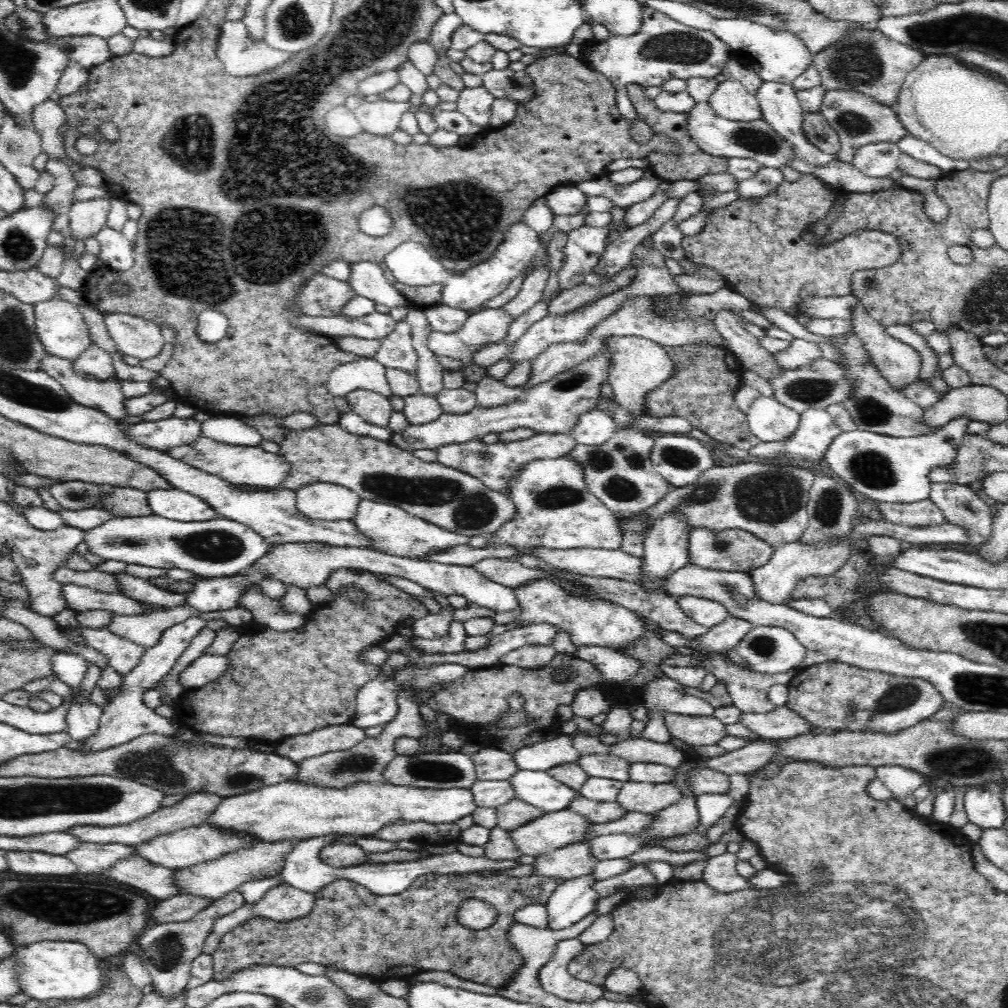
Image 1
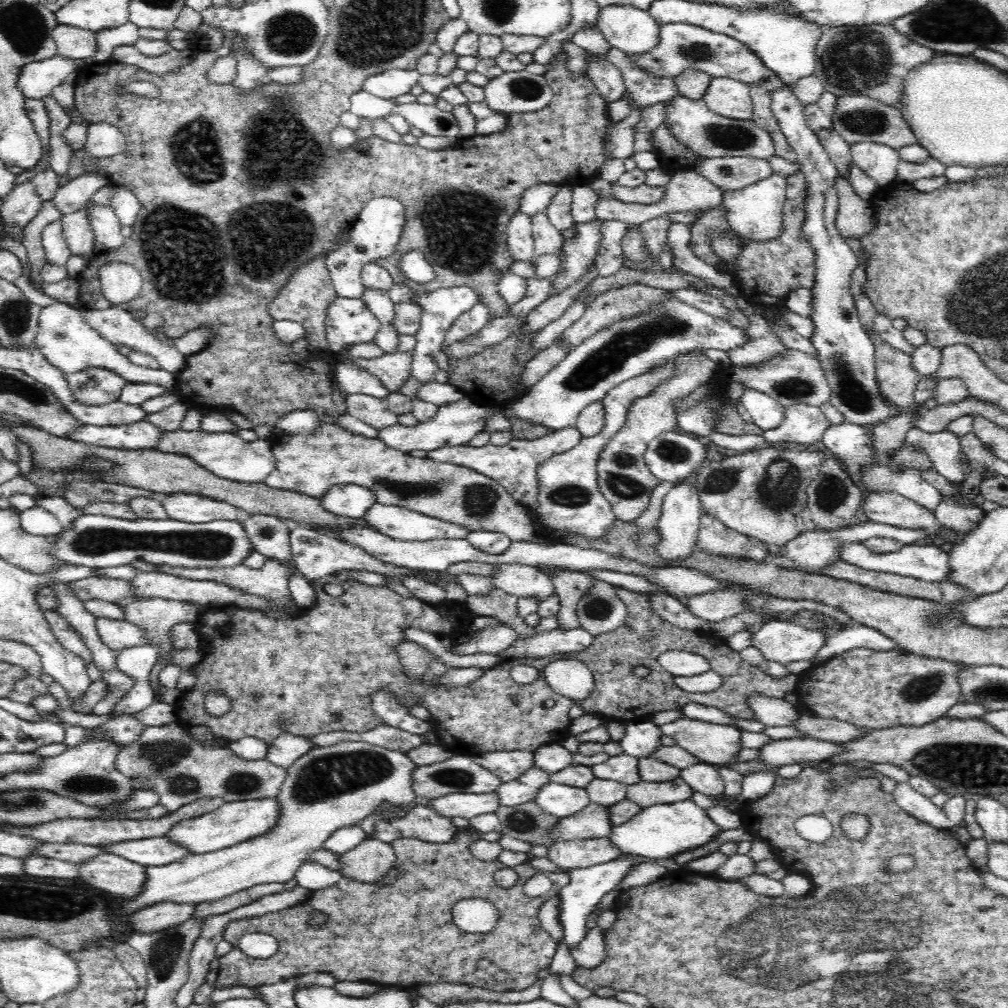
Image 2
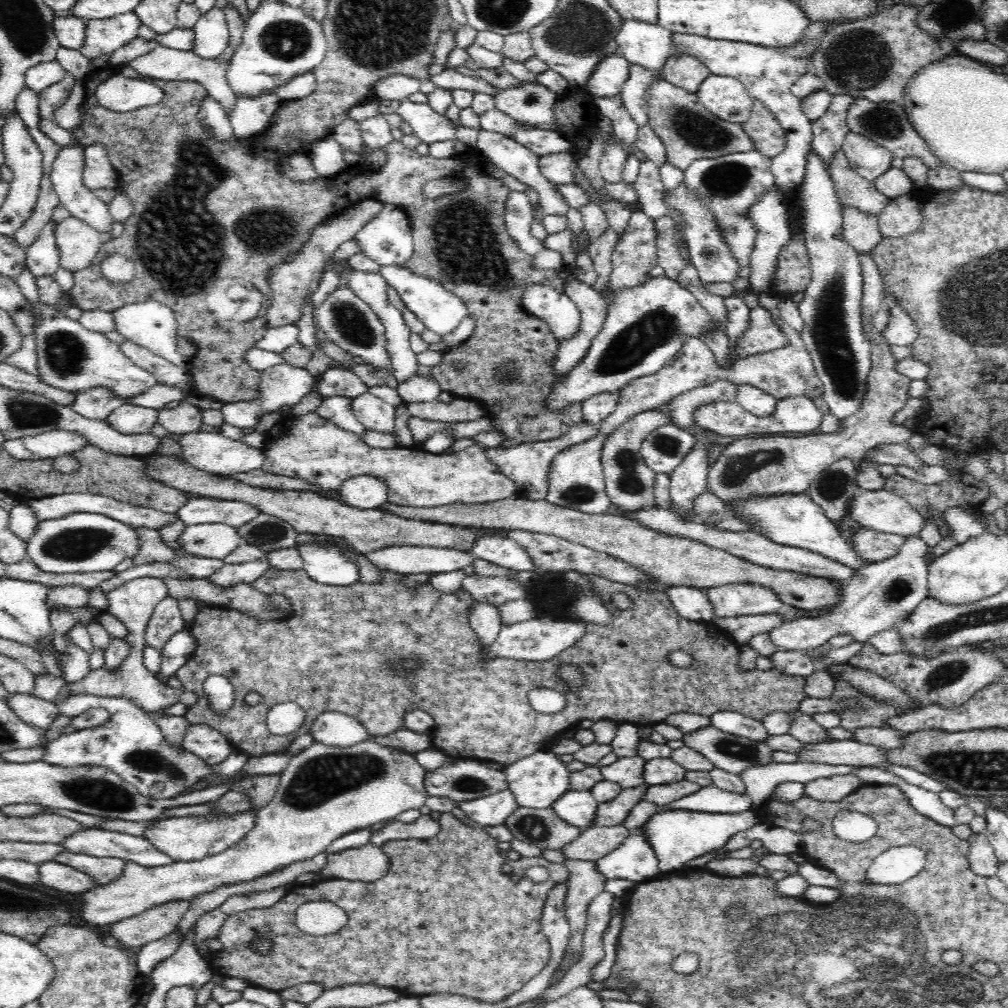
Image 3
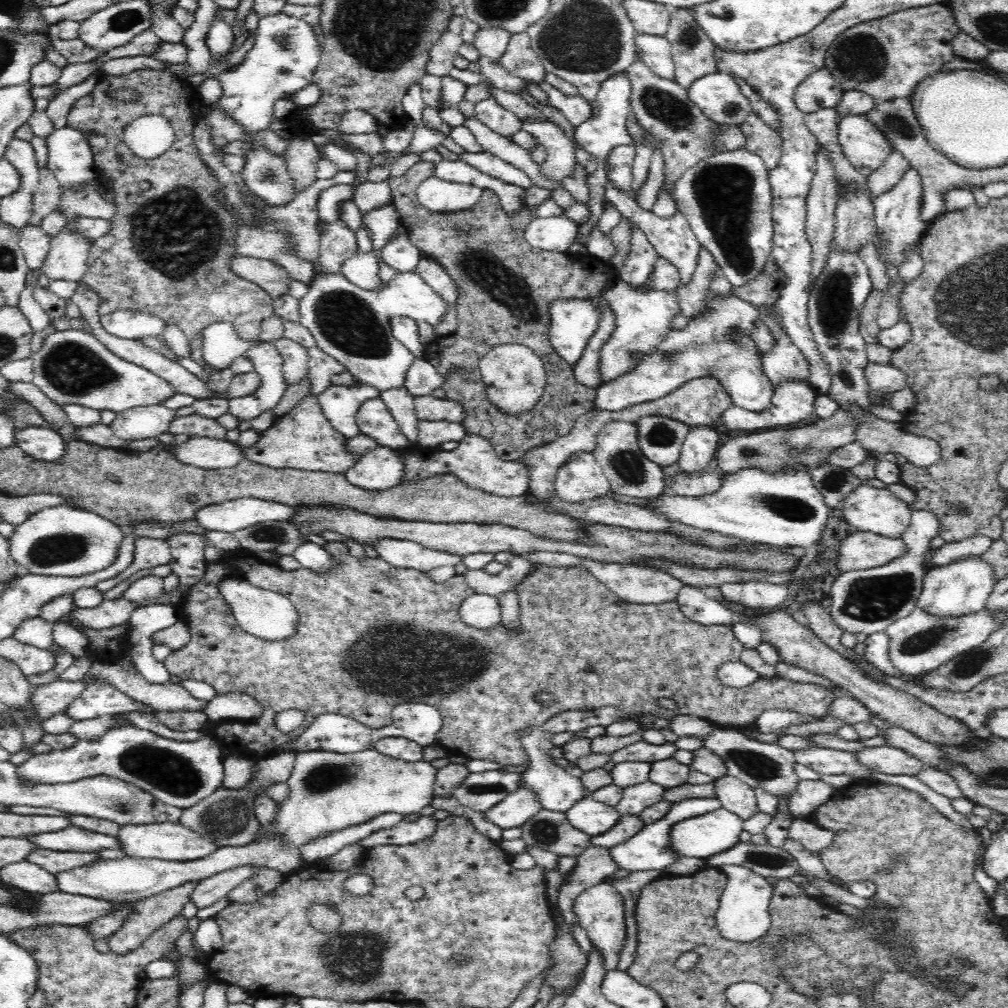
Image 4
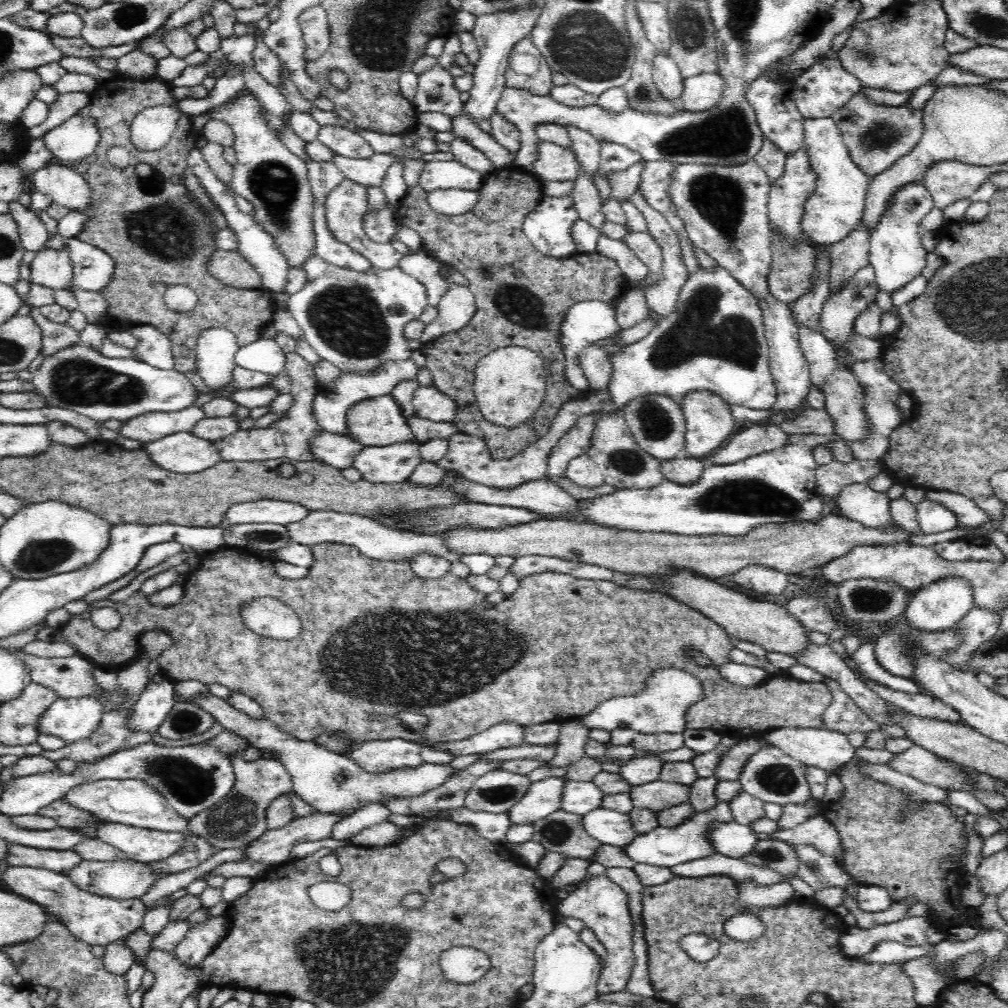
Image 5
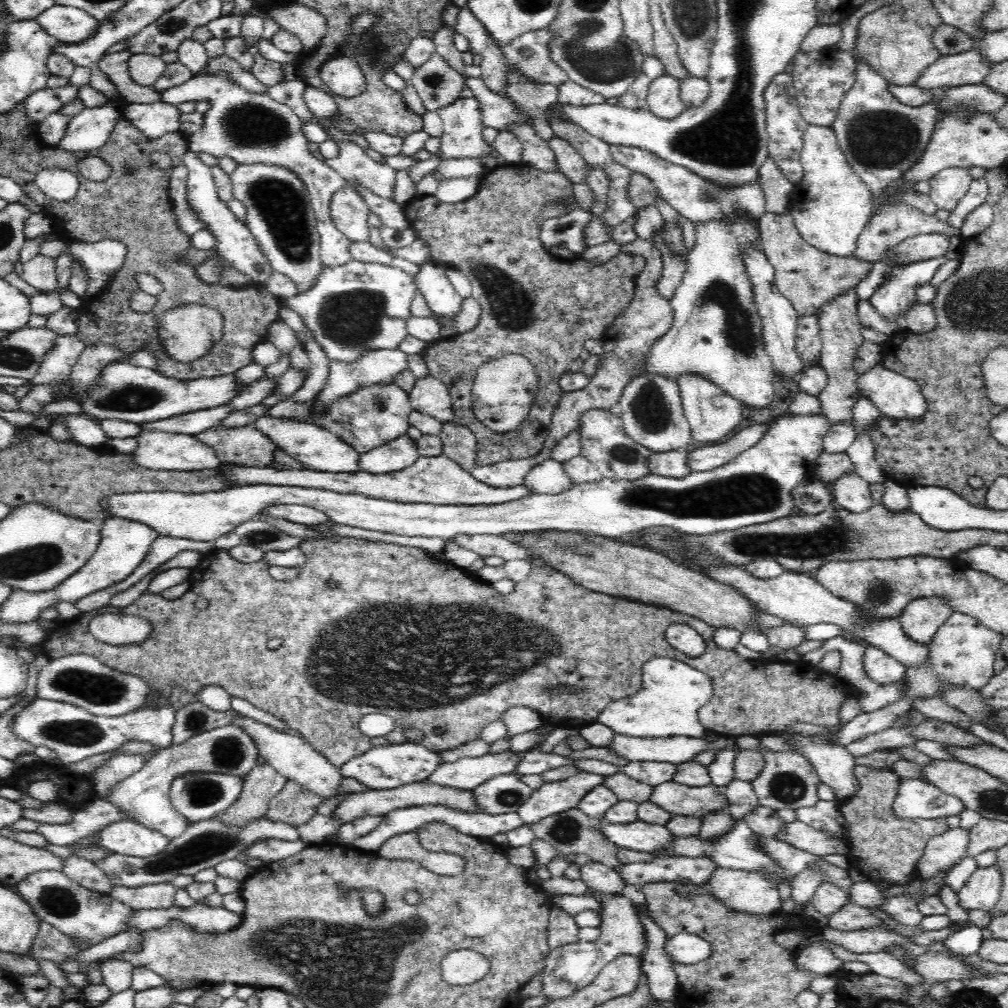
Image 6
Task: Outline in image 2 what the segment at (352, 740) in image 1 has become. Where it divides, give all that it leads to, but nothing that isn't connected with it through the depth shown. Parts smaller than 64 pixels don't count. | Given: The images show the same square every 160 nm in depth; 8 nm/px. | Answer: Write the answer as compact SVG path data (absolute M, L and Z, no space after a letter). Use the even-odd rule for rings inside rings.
M283 733L269 746L266 759L276 766L288 769L300 756L316 748L317 746L311 742L310 737Z

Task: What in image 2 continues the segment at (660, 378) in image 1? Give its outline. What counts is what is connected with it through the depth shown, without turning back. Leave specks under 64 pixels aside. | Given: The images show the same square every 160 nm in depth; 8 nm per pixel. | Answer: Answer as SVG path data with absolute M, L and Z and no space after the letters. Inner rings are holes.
M692 351L680 353L671 362L675 366L675 375L658 385L650 396L638 398L631 403L625 424L600 452L597 462L599 489L611 504L617 520L633 521L648 508L654 488L660 481L648 468L644 454L648 444L656 436L676 430L678 414L675 404L696 392L698 387L709 383L709 380L722 369L718 363Z

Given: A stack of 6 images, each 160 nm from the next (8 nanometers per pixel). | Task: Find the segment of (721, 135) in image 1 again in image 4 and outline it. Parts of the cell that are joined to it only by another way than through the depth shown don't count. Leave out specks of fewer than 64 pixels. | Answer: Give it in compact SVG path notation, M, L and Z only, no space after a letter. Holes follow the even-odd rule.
M639 56L636 62L628 67L627 75L631 84L631 111L648 133L664 143L661 152L665 161L666 181L652 212L660 217L671 217L678 211L674 182L678 181L688 168L715 156L715 133L721 126L706 117L702 109L690 100L687 88L680 86L675 80L658 76L639 59Z

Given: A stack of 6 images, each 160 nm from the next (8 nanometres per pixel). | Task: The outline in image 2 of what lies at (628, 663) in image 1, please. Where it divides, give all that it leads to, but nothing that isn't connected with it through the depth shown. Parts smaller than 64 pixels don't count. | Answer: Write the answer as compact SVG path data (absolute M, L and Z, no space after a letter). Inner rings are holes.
M582 627L571 630L555 630L537 633L528 639L517 639L517 642L508 650L501 652L499 660L519 660L526 658L544 658L554 654L566 652L584 652L594 641L594 636Z

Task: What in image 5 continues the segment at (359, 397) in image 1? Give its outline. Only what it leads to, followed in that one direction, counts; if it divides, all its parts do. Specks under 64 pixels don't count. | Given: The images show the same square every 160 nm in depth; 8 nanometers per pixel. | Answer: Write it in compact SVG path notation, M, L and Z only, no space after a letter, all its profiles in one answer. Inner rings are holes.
M390 394L350 406L346 414L346 431L365 447L388 446L415 438L401 406Z

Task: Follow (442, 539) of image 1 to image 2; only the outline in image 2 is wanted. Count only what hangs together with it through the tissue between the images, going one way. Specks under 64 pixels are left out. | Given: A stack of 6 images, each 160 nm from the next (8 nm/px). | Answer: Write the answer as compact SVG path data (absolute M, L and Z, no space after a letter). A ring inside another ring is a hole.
M376 501L365 512L363 520L374 530L396 540L428 541L466 539L469 528L438 520L413 510L380 504Z

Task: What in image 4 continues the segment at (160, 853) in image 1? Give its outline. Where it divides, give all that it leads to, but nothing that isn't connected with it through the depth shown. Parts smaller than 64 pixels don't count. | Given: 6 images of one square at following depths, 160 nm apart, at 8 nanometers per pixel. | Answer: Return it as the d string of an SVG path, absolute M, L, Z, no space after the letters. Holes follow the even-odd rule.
M70 825L58 832L44 832L26 836L40 849L60 852L95 852L101 850L120 850L122 843L116 836L86 830Z

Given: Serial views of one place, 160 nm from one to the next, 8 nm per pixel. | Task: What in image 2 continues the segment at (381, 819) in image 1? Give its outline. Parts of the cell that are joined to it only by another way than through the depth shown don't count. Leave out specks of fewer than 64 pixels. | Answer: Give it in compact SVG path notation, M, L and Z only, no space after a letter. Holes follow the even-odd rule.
M451 792L430 799L427 804L440 816L446 818L462 816L462 818L468 818L469 820L482 813L497 812L500 805L498 795L495 792L488 794ZM278 797L225 802L214 812L191 817L188 820L182 820L182 822L174 824L174 828L170 828L170 832L166 835L168 835L170 841L174 840L174 843L188 849L190 854L214 852L270 832L272 828L276 828L280 812L282 812L282 807L280 807Z

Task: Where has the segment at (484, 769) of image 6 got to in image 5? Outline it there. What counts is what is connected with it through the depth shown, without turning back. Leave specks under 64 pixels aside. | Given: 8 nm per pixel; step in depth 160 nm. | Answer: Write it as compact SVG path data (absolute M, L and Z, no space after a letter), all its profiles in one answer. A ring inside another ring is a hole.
M174 691L175 701L191 702L206 712L209 712L224 730L234 732L248 740L249 744L260 750L270 749L278 762L286 767L293 780L295 793L309 804L316 813L320 814L350 814L367 804L378 802L384 805L388 798L414 798L422 796L429 790L444 784L451 774L458 773L460 769L449 764L422 763L417 767L393 768L381 773L370 773L356 763L350 755L341 755L330 749L318 746L314 742L302 741L288 736L266 718L250 718L237 708L232 708L224 699L215 695L196 695L191 699L178 697Z

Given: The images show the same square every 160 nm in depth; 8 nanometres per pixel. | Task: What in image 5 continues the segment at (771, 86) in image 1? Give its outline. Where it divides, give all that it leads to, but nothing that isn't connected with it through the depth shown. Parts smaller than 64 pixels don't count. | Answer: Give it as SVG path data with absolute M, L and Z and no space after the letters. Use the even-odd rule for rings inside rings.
M868 264L864 268L858 269L852 278L845 282L837 291L831 292L826 302L822 305L821 313L819 316L821 334L826 337L826 340L832 345L835 350L837 360L842 362L850 368L855 362L852 353L848 351L848 338L854 331L854 324L856 318L861 312L864 312L868 308L869 303L875 300L877 295L877 286L875 281L875 270Z

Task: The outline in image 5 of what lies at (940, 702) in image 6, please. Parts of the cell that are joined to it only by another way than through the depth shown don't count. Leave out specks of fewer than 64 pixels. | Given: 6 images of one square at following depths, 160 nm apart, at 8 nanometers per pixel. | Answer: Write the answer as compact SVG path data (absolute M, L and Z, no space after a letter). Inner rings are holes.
M865 638L860 648L850 655L858 666L858 669L854 671L857 677L860 680L863 678L862 682L874 681L900 692L921 693L918 683L908 678L896 677L883 668L876 659L875 647L875 642Z

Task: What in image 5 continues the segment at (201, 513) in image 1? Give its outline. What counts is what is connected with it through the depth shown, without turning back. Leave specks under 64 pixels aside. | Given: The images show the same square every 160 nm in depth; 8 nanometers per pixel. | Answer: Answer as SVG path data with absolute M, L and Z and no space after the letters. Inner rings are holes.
M260 499L236 503L226 511L221 525L274 523L288 526L308 516L308 510L301 504L276 499Z

